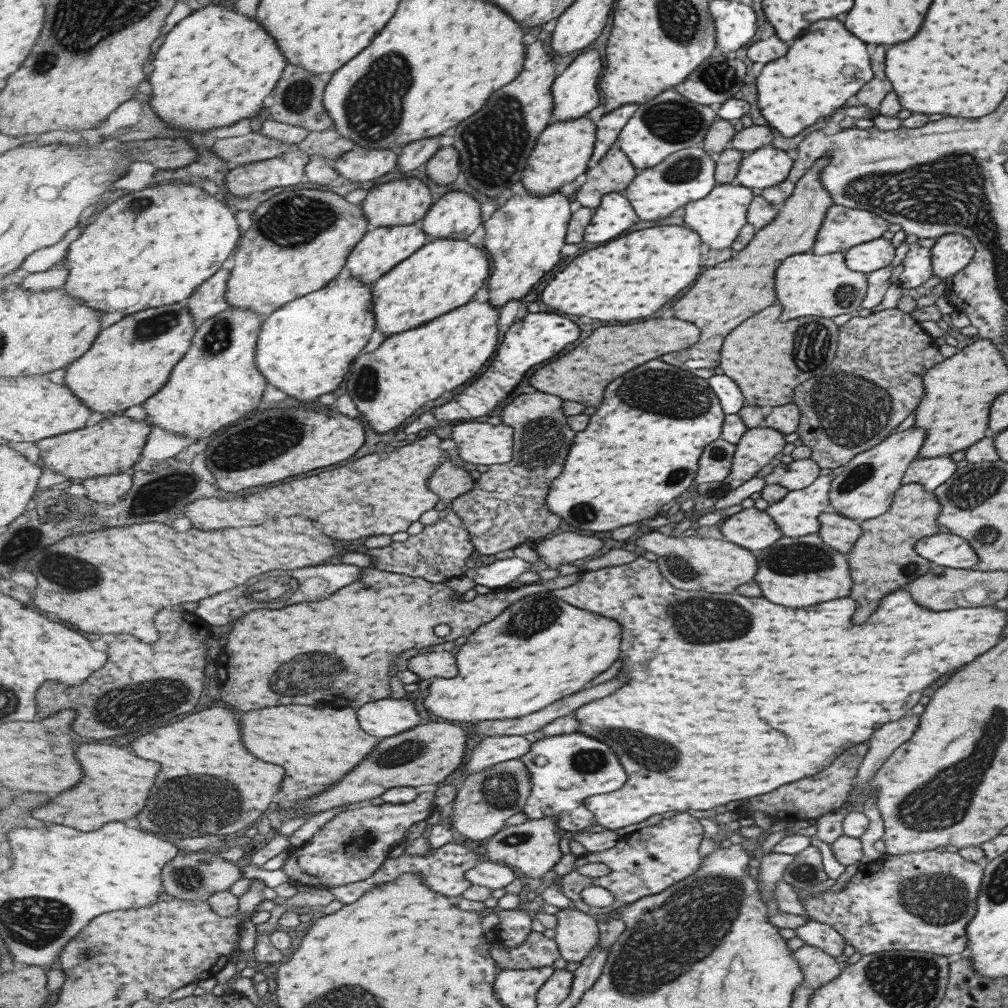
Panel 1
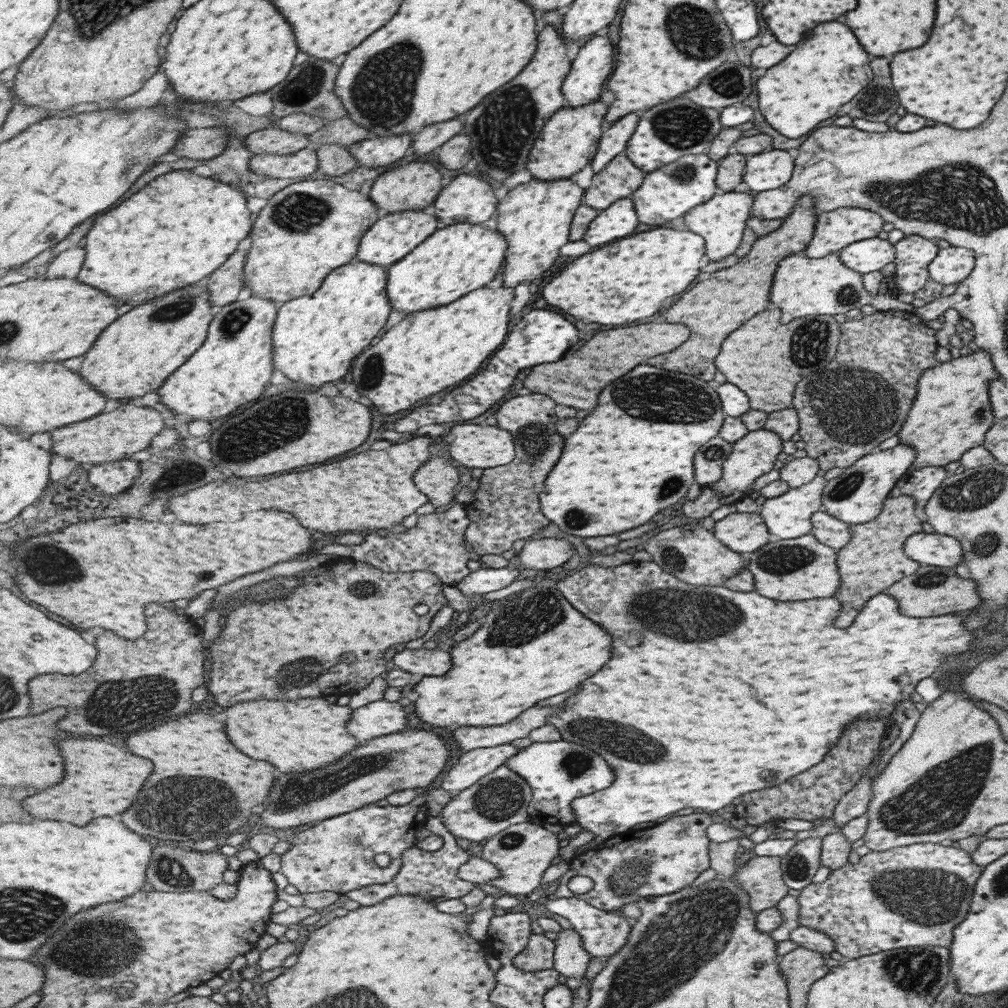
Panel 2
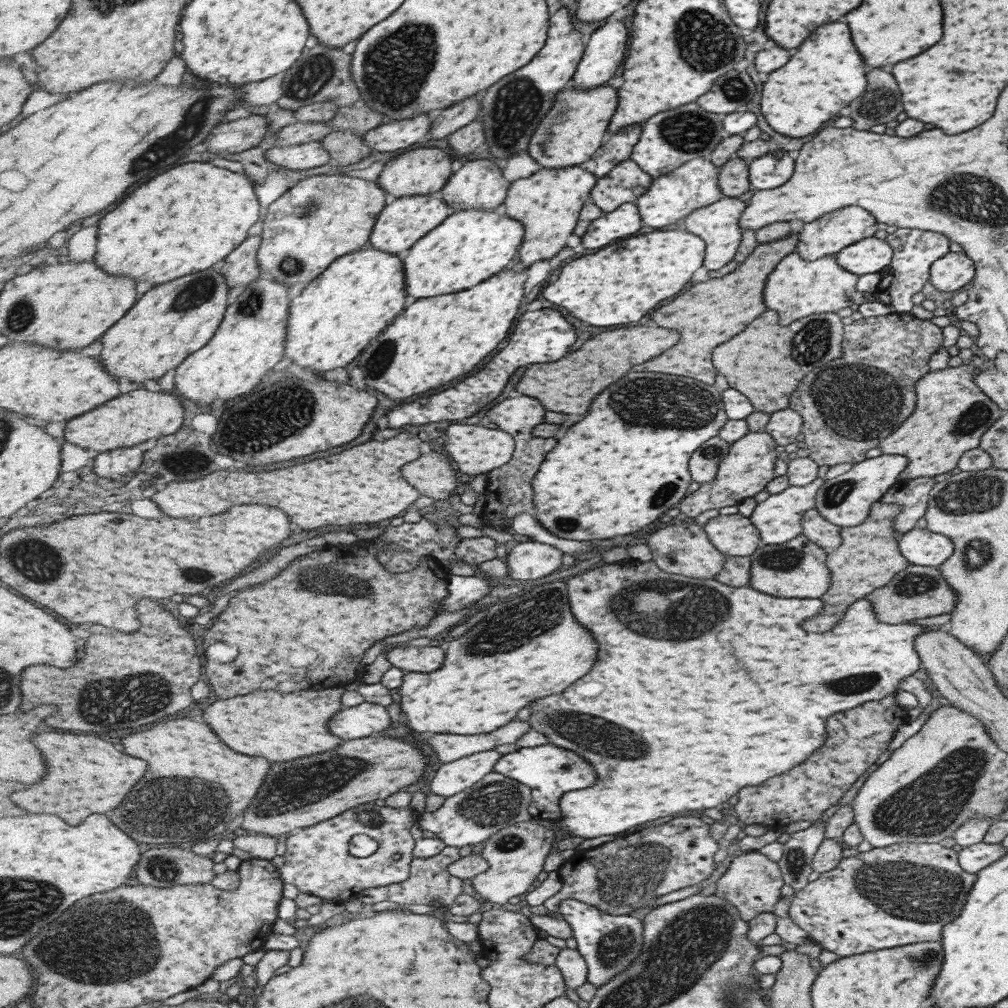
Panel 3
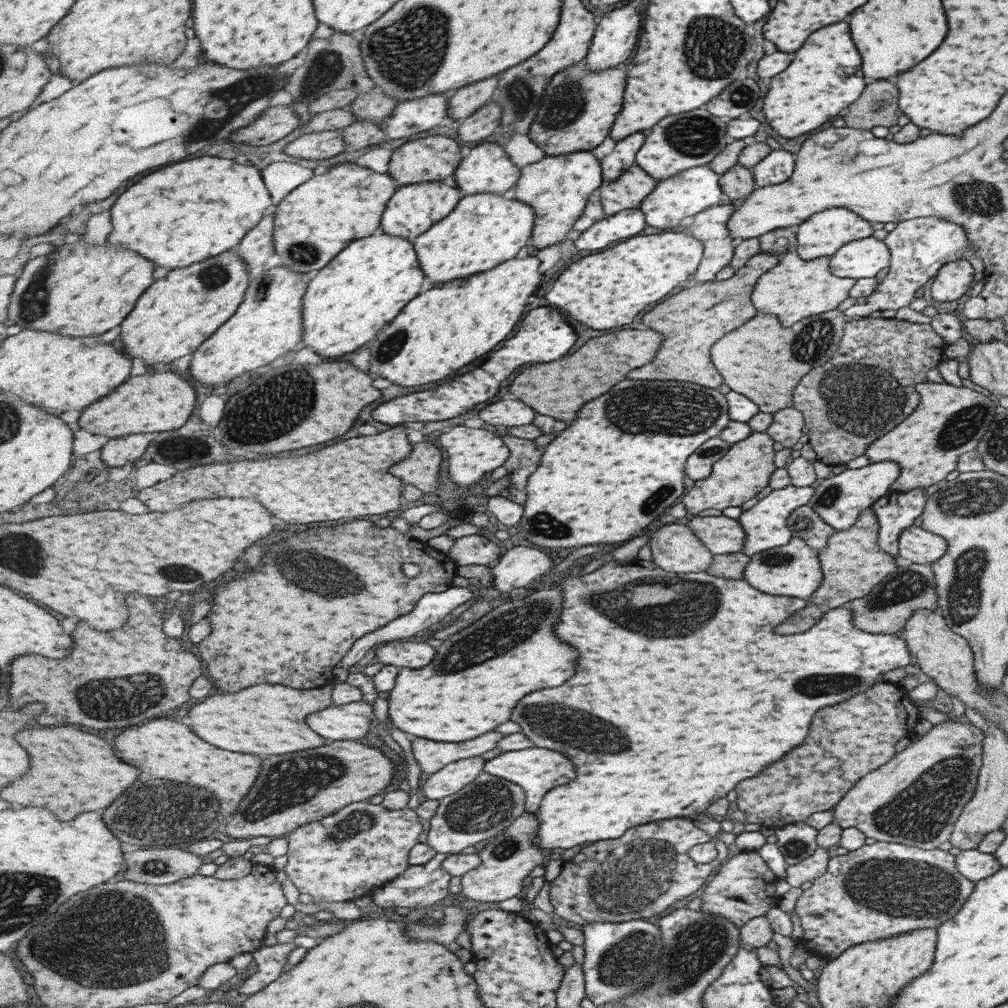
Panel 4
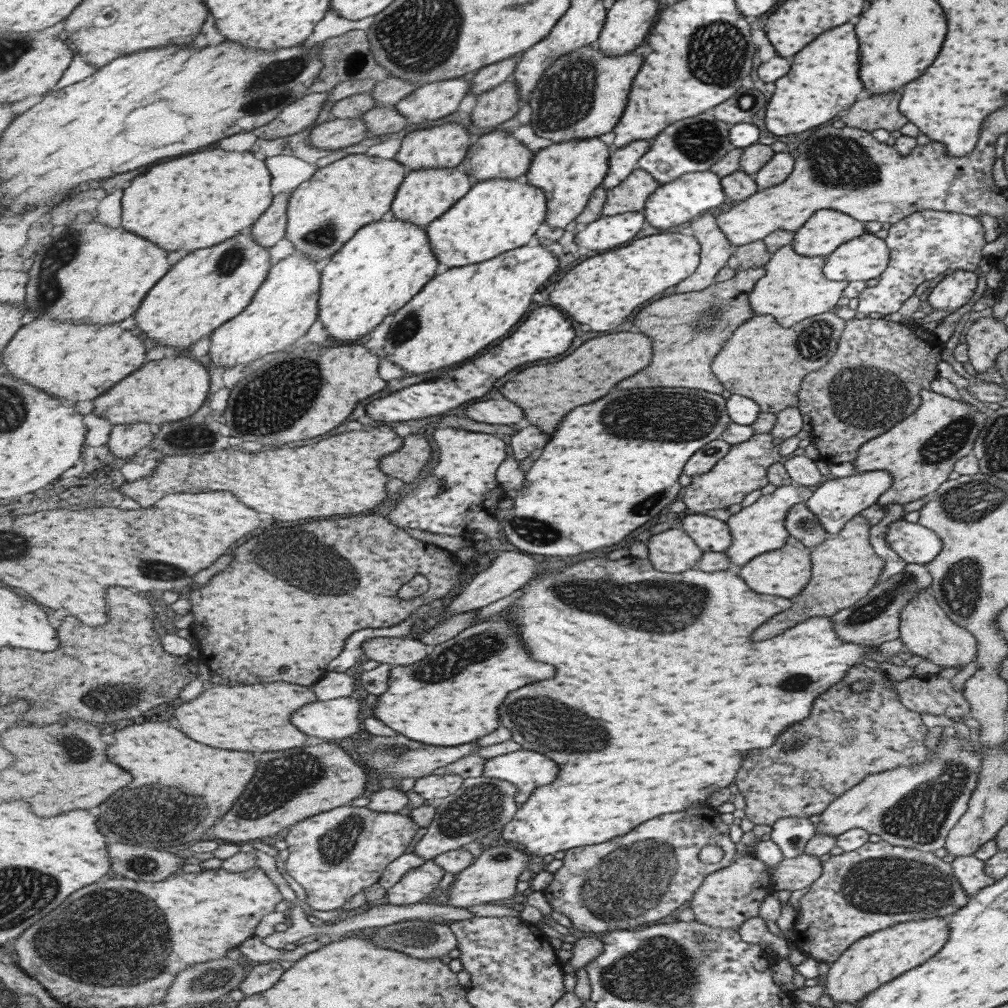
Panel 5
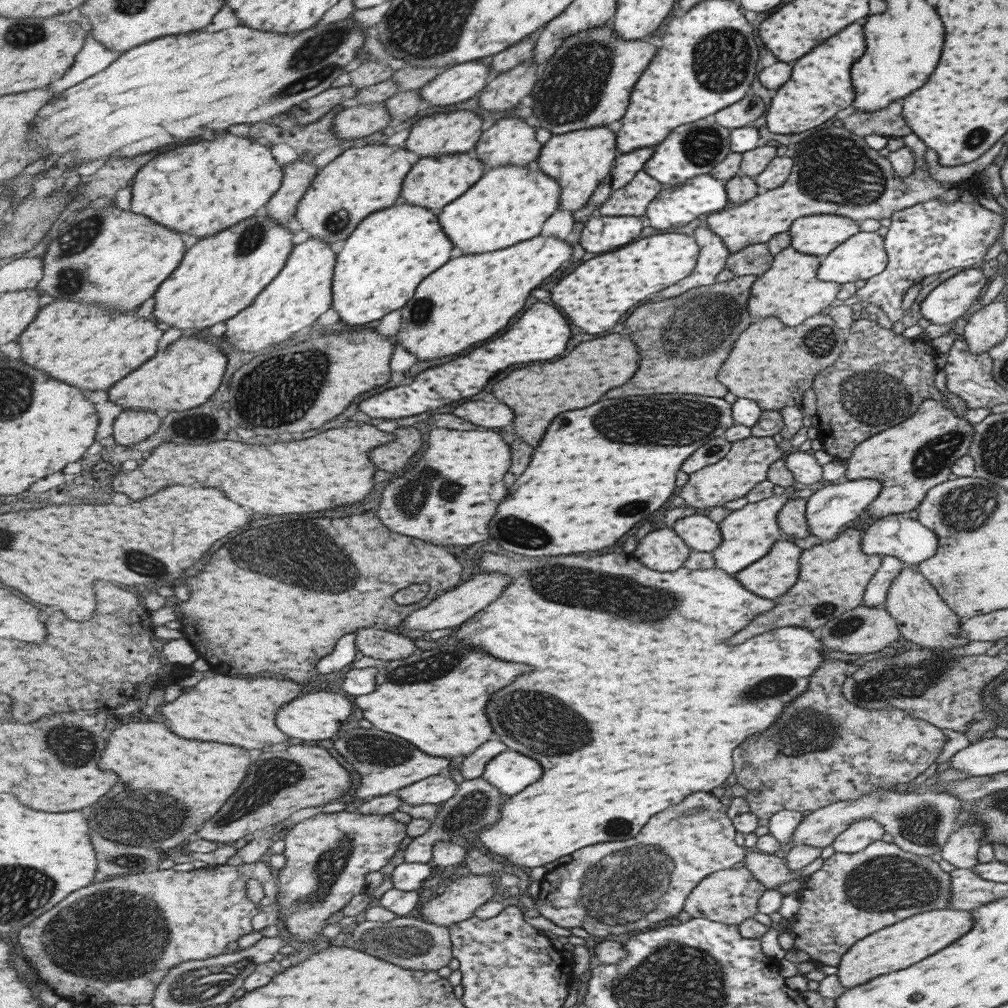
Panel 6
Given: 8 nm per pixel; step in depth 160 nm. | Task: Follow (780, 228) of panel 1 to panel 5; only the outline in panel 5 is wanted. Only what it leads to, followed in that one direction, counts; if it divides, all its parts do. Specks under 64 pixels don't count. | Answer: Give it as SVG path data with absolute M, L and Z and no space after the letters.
M763 267L737 271L729 280L715 282L705 290L675 293L645 308L635 318L635 324L641 328L643 334L649 334L653 338L657 352L649 368L623 380L619 388L661 386L694 388L712 393L725 392L721 380L711 370L711 364L719 354L717 350L721 350L723 342L731 336L731 330L753 316L747 298L765 271Z

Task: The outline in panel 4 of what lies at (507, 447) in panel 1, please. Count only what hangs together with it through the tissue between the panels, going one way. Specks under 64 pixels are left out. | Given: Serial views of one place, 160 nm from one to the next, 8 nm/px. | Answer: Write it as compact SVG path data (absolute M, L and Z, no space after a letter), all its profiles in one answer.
M457 426L449 434L441 436L441 444L449 452L449 476L451 482L465 488L478 488L484 476L503 466L509 458L509 448L507 444L493 432L489 430L475 430L467 426Z

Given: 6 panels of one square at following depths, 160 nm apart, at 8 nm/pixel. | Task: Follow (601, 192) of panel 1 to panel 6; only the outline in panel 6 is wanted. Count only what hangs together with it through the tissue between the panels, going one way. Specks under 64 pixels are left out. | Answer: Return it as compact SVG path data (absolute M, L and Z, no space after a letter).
M640 170L627 186L613 192L598 215L643 216L649 204L665 189L665 185L648 172Z

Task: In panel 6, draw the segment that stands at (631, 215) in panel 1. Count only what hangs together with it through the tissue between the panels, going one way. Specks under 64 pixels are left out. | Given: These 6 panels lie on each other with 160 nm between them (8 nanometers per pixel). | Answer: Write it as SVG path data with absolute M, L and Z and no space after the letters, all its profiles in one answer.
M592 215L584 224L580 244L589 252L611 252L635 242L643 230L641 216Z

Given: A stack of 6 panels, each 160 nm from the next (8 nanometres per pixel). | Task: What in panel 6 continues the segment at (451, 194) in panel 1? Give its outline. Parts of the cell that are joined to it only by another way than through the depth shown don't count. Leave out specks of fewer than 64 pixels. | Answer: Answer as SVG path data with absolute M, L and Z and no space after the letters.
M505 117L485 130L474 153L489 170L506 164L527 166L540 158L542 148L528 118Z

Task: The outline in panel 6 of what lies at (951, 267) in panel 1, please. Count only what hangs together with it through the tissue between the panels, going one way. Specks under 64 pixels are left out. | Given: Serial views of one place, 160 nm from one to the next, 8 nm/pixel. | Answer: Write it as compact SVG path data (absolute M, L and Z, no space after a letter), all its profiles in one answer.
M974 266L947 278L935 286L921 301L922 318L931 324L960 323L965 312L979 295L986 277Z

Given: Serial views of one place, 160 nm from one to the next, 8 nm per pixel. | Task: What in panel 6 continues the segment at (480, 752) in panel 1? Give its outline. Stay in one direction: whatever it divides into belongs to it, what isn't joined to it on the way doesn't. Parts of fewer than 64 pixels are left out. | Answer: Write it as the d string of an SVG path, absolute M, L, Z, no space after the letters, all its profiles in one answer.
M445 774L430 776L406 786L395 793L409 805L435 804L440 806L449 799L452 799L459 790L458 782Z

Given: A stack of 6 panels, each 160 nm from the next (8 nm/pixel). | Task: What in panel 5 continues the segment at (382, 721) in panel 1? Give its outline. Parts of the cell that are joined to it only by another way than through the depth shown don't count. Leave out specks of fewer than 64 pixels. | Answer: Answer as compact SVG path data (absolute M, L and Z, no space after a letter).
M357 696L318 700L301 708L293 718L293 724L309 736L337 740L353 734L363 734L363 702Z

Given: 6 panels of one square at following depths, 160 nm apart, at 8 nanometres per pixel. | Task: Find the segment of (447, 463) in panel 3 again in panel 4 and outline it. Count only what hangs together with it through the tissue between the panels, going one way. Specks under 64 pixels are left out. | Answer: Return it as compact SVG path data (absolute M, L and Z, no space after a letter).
M429 442L415 444L413 456L393 466L393 476L399 476L405 484L417 487L423 494L431 495L439 488L441 450Z

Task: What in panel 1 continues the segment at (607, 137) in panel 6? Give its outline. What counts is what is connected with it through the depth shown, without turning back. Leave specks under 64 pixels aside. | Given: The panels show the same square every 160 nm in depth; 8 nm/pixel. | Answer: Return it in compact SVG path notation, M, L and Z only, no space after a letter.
M558 192L547 196L520 196L509 198L492 217L484 222L484 248L492 259L492 274L488 278L489 302L501 308L511 300L527 296L533 286L561 262L561 250L568 242L572 222L571 200Z

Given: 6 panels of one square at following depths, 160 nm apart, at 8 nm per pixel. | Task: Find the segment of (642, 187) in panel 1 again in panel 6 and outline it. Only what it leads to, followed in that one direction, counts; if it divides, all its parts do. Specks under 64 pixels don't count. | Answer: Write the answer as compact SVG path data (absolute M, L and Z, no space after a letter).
M711 174L696 176L695 179L689 179L685 183L673 186L673 188L665 188L665 192L661 191L657 198L653 200L653 204L649 206L650 226L653 228L673 228L673 226L685 226L688 222L693 222L695 218L704 220L710 214L719 212L725 206L727 197L721 180Z

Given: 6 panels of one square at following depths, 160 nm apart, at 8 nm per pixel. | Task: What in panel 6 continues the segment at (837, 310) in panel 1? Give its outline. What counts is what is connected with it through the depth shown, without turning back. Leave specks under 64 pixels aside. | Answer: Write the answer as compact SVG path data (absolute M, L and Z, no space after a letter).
M785 247L779 254L774 254L773 262L763 274L756 277L749 295L749 314L755 318L777 316L785 326L797 326L810 316L819 314L823 308L835 300L840 284L817 280L816 270L819 260L811 255L793 252Z

